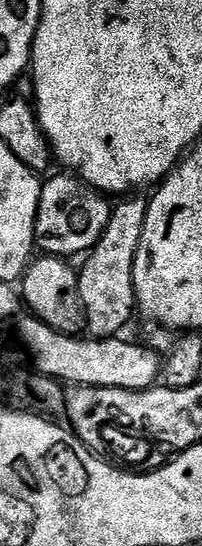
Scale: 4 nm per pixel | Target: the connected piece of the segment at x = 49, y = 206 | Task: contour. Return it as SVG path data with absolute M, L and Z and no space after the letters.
M60 171L57 177L51 177L40 186L36 249L49 257L79 258L91 251L98 239L102 239L110 223L113 206L108 205L109 198L105 194L90 188L86 182L67 171Z

